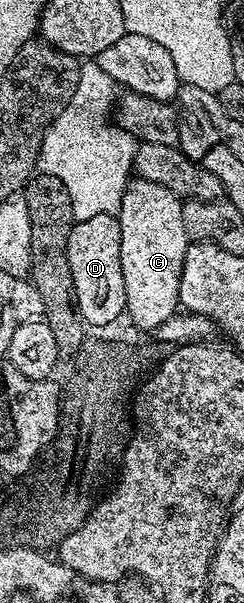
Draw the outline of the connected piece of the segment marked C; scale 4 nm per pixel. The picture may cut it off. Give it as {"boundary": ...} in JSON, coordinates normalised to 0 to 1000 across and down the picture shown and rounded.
{"boundary":[[[553,294],[525,302],[496,327],[480,355],[496,376],[496,459],[512,459],[516,527],[541,529],[586,549],[631,551],[693,526],[738,514],[734,474],[758,420],[775,408],[758,367],[742,367],[754,332],[717,323],[676,307]]]}

